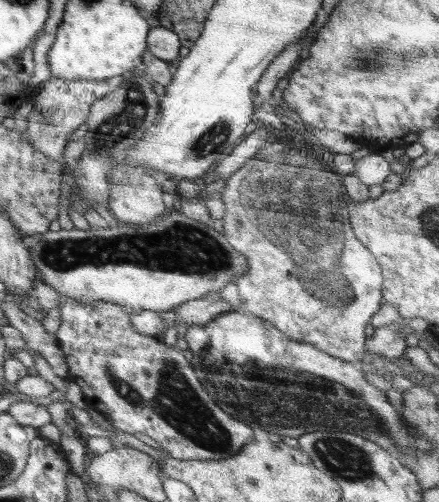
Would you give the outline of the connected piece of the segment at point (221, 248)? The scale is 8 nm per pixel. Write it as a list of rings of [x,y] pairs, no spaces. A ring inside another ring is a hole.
[[[176,209],[169,210],[165,215],[151,224],[137,225],[119,223],[109,228],[98,228],[97,230],[91,228],[86,230],[73,228],[70,230],[60,229],[59,231],[47,231],[41,234],[41,239],[32,240],[30,249],[34,265],[38,266],[41,282],[45,282],[49,287],[55,289],[60,296],[62,295],[63,300],[71,298],[77,301],[106,301],[107,303],[116,303],[121,306],[129,305],[135,312],[145,309],[151,309],[157,312],[175,309],[179,305],[185,304],[186,301],[205,298],[209,296],[209,293],[218,292],[229,281],[233,281],[235,277],[243,277],[243,273],[247,275],[245,255],[235,251],[221,232],[217,232],[212,228],[210,223],[190,220],[189,217],[181,214]]]

